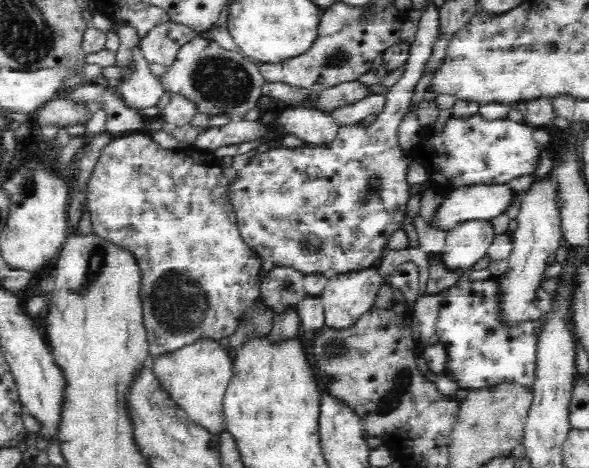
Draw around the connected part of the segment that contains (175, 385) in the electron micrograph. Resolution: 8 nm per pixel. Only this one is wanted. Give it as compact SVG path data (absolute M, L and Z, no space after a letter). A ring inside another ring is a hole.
M201 339L200 342L193 343L182 347L175 353L162 355L161 358L155 359L153 362L153 370L162 382L161 386L169 392L169 395L177 405L187 412L189 419L204 427L211 435L216 439L219 439L220 435L223 435L226 431L226 423L224 418L223 401L225 394L233 379L233 356L228 348L221 345L221 343L215 343L209 339Z

